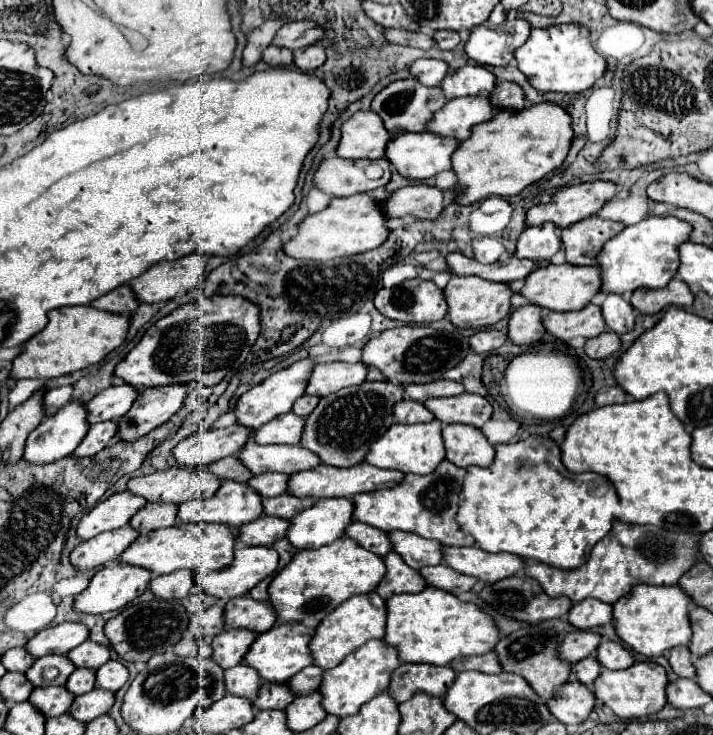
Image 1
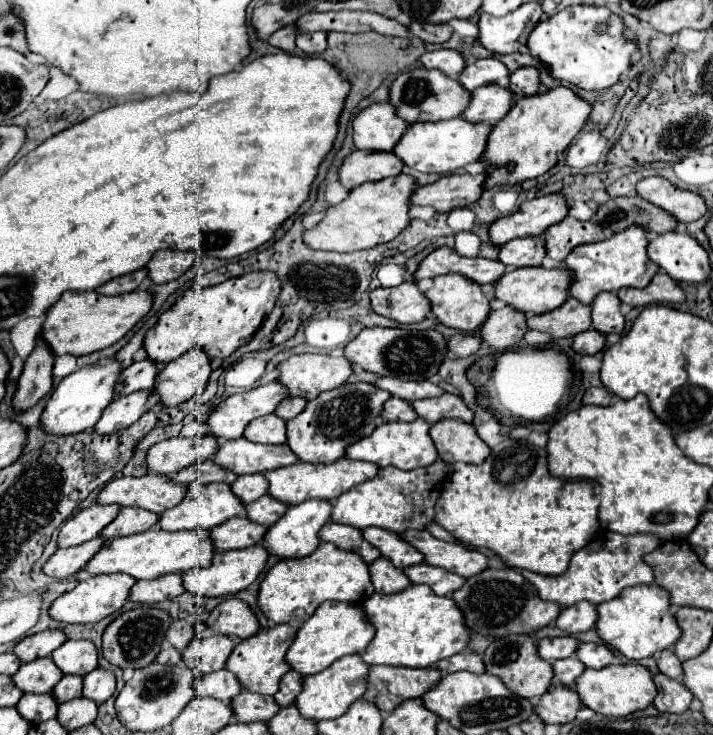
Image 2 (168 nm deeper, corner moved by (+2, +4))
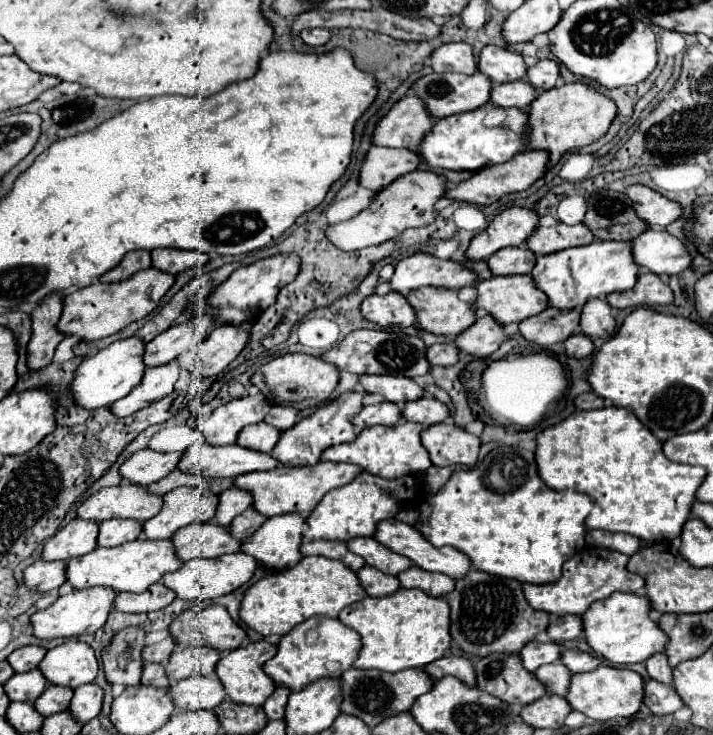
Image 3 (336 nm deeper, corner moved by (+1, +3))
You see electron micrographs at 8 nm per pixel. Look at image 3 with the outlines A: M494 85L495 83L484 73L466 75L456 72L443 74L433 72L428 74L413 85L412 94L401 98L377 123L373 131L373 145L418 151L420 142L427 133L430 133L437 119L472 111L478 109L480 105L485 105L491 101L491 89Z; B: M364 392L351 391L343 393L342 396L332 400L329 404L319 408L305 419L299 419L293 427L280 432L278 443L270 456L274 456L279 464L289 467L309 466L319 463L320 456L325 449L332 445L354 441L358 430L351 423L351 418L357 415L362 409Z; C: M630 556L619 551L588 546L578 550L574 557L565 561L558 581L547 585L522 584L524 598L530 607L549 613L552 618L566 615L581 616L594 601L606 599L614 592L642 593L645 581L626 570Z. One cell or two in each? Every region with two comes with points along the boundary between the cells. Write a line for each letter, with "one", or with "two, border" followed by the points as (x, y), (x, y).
A: two, border (413, 93), (423, 100), (428, 111), (437, 118)
B: one
C: one

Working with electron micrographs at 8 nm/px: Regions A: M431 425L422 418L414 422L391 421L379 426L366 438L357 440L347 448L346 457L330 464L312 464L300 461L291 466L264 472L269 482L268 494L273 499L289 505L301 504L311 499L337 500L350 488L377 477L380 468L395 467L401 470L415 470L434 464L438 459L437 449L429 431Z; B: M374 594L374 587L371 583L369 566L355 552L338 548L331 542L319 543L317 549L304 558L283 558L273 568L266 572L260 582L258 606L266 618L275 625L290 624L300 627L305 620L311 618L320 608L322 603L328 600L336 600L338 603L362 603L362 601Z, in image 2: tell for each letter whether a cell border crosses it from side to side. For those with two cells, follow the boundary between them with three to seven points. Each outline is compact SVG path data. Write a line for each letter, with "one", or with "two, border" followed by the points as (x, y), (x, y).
A: two, border (345, 457), (369, 461), (380, 467)
B: one

